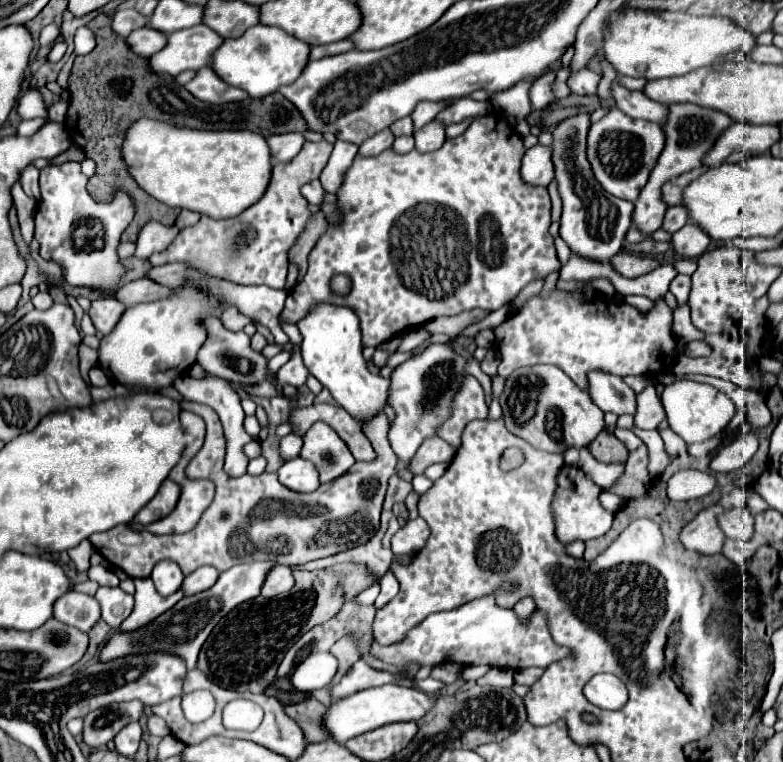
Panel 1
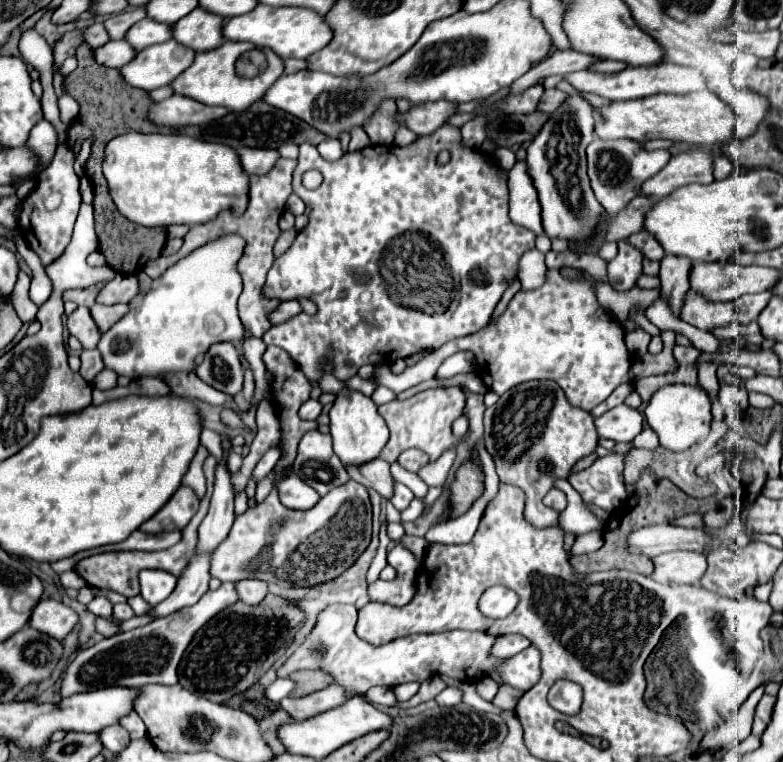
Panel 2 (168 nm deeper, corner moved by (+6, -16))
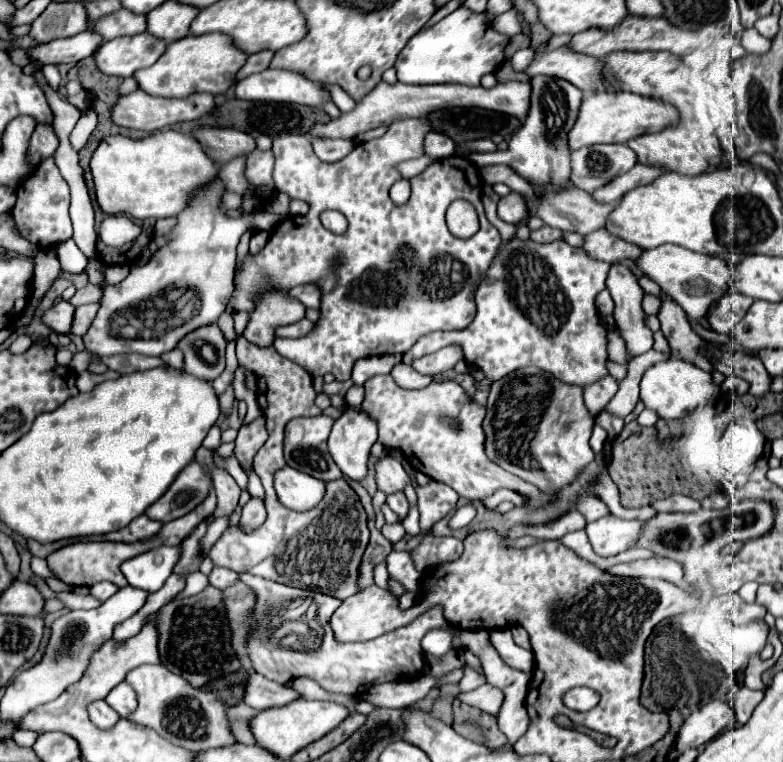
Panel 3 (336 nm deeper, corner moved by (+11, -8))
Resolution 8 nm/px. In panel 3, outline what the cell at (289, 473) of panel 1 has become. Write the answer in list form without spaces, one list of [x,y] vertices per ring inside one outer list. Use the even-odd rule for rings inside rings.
[[[286,466],[274,474],[274,488],[278,500],[286,508],[294,512],[306,512],[312,510],[324,498],[326,482]]]

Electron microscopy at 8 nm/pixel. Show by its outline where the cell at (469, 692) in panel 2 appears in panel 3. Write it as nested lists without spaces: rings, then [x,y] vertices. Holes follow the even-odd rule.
[[[434,628],[428,630],[422,638],[422,650],[426,656],[442,656],[452,650],[454,630],[452,628]]]

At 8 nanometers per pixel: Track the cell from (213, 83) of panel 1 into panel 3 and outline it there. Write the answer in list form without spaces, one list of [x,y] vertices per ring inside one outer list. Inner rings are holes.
[[[134,90],[128,96],[122,96],[114,108],[112,108],[112,122],[122,126],[122,128],[134,128],[142,132],[154,132],[164,126],[184,122],[184,120],[198,120],[204,114],[210,114],[216,108],[212,94],[198,92],[186,98],[160,98],[160,96],[150,96],[142,90]]]

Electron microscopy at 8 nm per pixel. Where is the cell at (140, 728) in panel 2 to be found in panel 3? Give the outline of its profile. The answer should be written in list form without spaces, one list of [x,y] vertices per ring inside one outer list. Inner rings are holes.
[[[122,682],[120,686],[112,688],[112,692],[106,696],[106,702],[124,718],[136,708],[138,696],[136,696],[134,688],[128,682]]]

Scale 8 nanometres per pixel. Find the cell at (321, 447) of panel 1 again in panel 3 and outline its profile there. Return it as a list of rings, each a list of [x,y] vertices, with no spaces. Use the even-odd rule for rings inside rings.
[[[314,416],[314,418],[292,418],[286,424],[286,434],[284,434],[284,452],[286,452],[286,464],[292,468],[298,468],[302,472],[308,472],[310,476],[316,476],[318,480],[330,482],[336,478],[342,478],[340,468],[336,466],[336,462],[332,460],[328,446],[326,446],[326,438],[332,430],[334,420],[330,416]]]

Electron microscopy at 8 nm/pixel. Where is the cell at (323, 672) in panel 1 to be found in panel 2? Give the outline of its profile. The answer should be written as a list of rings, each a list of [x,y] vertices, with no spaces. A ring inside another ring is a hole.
[[[279,678],[267,688],[267,698],[273,702],[281,702],[283,698],[289,698],[295,688],[297,684],[291,678]]]

